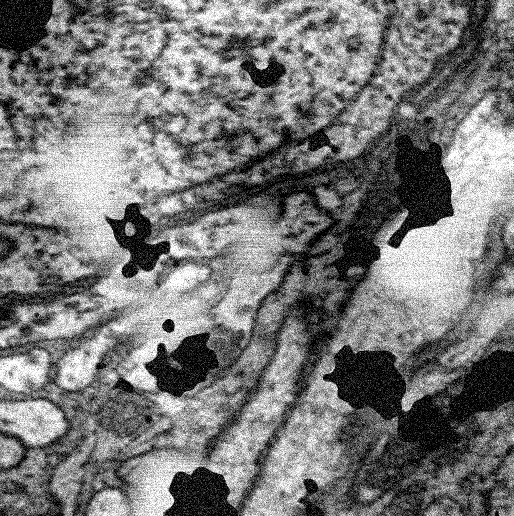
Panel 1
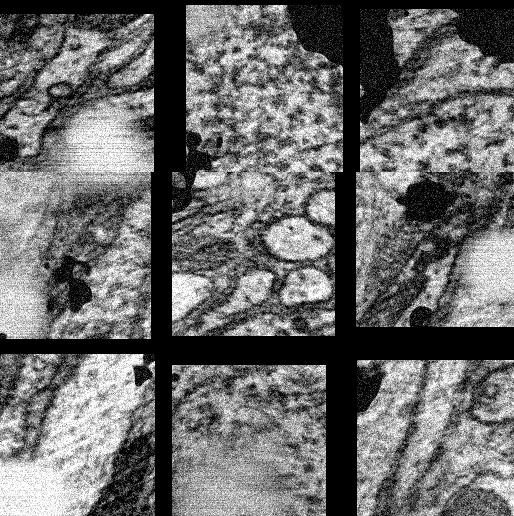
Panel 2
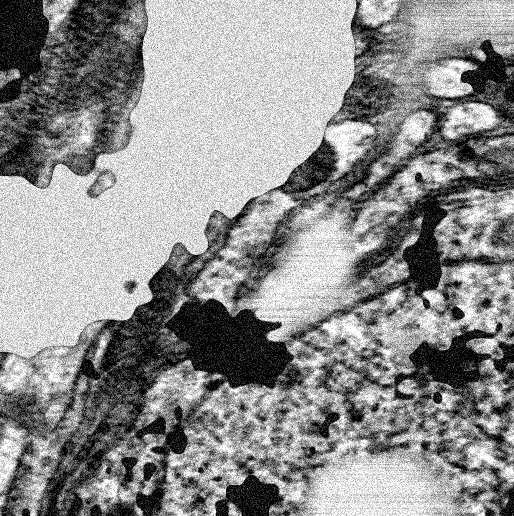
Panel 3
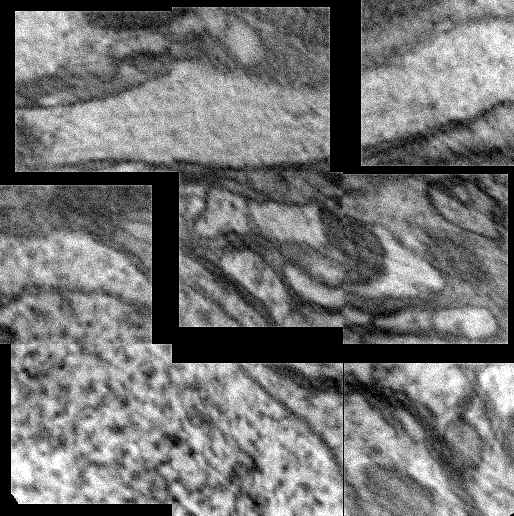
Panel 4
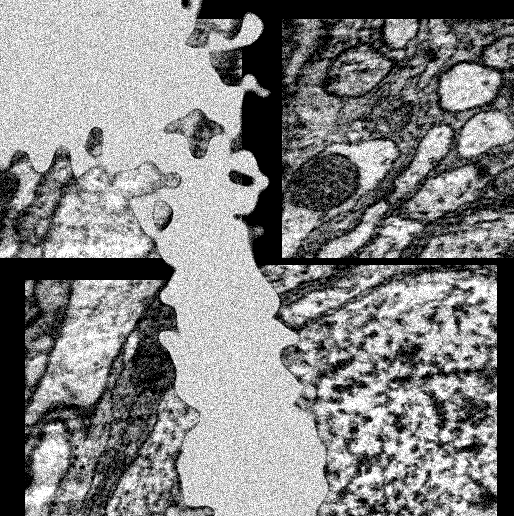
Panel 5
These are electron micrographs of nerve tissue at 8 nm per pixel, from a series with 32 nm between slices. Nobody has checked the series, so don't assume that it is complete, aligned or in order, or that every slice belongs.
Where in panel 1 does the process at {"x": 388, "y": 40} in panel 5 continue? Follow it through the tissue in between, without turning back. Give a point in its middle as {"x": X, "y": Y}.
{"x": 107, "y": 515}

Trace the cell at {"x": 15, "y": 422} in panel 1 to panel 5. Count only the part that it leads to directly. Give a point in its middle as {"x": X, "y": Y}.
{"x": 465, "y": 86}

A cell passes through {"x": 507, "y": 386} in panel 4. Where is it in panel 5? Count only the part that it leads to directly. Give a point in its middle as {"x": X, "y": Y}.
{"x": 481, "y": 134}

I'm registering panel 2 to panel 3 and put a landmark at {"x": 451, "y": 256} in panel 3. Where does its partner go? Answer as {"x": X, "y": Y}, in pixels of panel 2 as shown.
{"x": 469, "y": 88}

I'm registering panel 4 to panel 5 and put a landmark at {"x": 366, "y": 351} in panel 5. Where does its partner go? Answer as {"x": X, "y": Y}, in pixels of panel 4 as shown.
{"x": 236, "y": 422}

